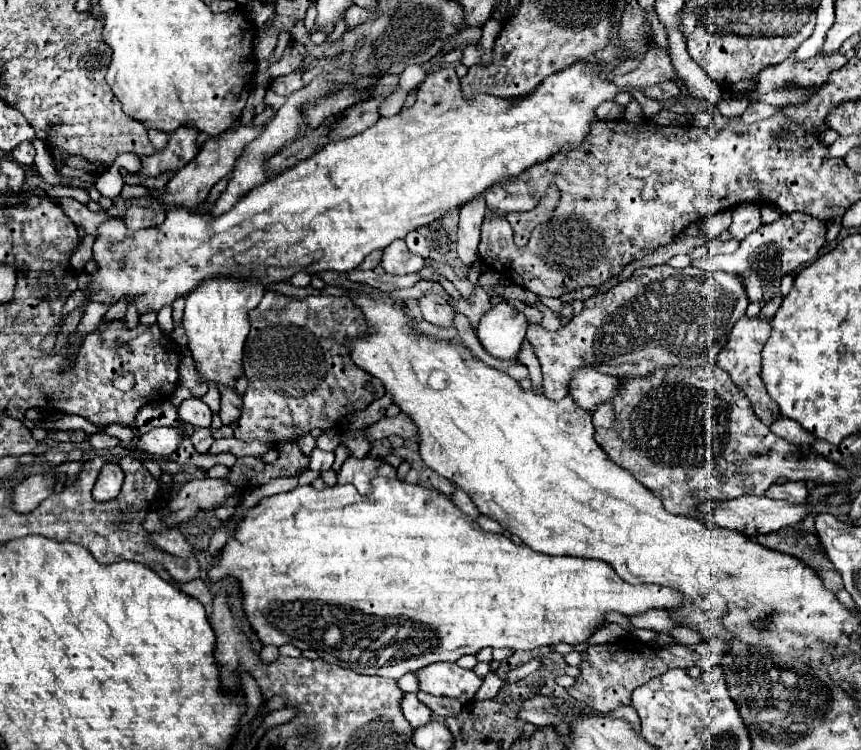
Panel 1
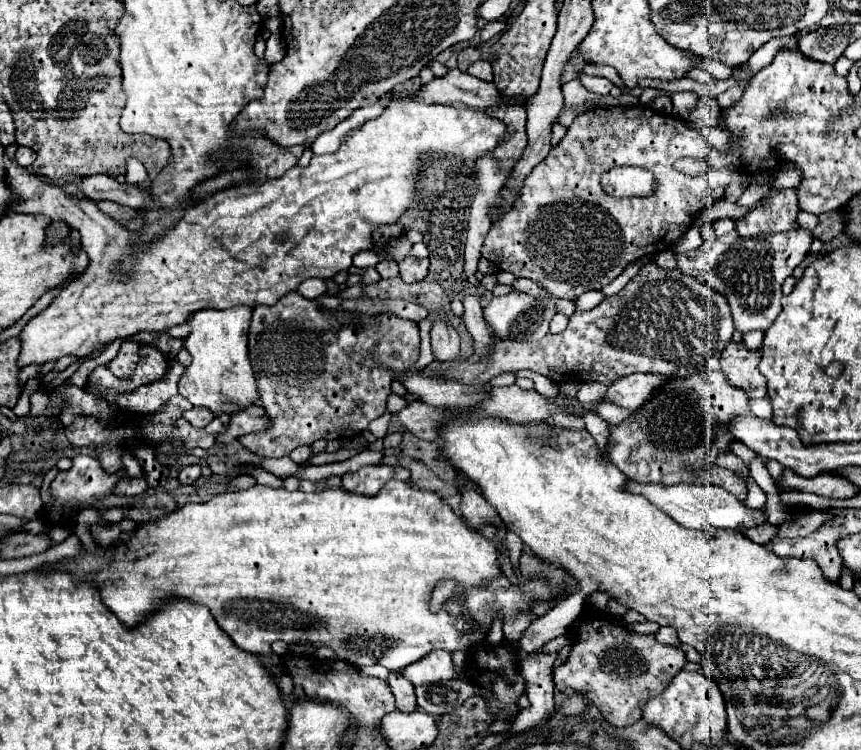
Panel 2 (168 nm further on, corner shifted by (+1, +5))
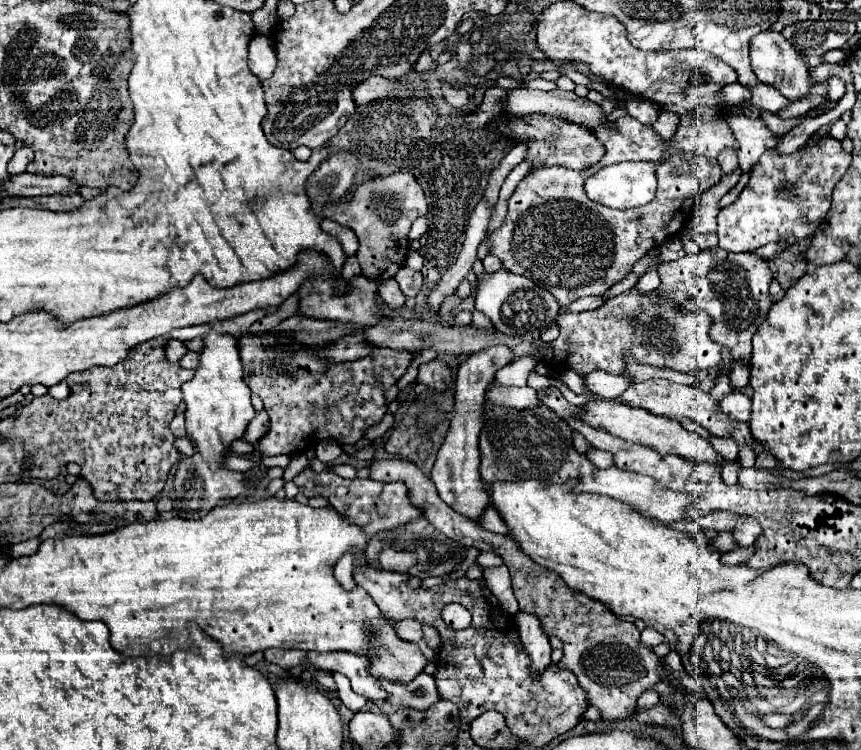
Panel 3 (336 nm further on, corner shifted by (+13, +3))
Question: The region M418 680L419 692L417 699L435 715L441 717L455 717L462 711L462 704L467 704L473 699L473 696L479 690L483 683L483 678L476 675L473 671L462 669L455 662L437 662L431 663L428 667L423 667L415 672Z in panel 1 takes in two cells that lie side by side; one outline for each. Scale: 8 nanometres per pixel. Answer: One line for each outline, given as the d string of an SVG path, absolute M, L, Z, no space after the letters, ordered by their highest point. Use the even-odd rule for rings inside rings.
M455 662L431 663L415 672L420 691L435 696L459 699L467 704L479 690L483 678L473 671L462 669Z
M420 691L416 694L417 699L435 715L441 717L455 717L462 711L462 704L459 699L447 696L435 696Z

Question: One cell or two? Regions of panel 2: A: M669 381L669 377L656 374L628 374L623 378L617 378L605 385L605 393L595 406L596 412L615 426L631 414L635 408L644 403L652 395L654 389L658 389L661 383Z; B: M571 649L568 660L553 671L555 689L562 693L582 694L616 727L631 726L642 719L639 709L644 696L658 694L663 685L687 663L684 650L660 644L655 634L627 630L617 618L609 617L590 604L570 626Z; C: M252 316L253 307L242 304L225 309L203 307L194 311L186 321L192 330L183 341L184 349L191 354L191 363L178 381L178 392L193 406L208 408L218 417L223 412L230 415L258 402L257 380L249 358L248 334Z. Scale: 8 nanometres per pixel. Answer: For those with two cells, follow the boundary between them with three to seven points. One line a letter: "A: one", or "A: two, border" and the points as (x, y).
A: two, border (601, 401), (608, 401), (630, 411)
B: one
C: one

